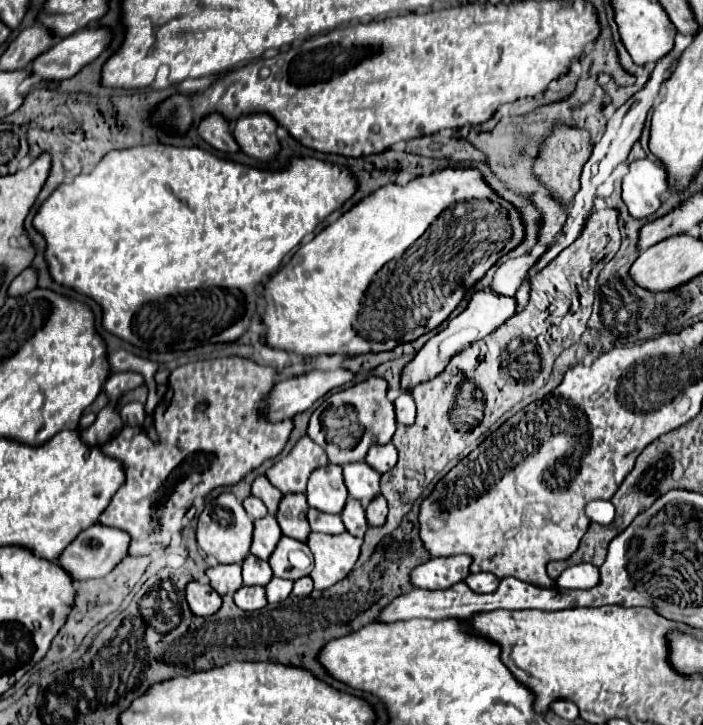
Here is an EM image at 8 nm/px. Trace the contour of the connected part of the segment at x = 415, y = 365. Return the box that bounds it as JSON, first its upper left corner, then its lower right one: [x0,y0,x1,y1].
[402,289,516,389]

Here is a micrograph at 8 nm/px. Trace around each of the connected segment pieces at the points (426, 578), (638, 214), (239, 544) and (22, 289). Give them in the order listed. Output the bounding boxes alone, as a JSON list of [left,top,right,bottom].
[[410,555,470,589],[622,159,668,219],[196,493,252,563],[8,269,36,295]]

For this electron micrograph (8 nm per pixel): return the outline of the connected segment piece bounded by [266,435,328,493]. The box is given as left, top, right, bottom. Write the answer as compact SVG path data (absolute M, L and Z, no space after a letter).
M304 435L296 441L286 457L276 461L266 471L266 477L282 493L304 493L310 473L322 465L328 465L324 449Z

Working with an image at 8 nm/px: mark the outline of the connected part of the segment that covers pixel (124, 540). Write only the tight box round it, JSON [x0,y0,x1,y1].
[58,525,130,581]

